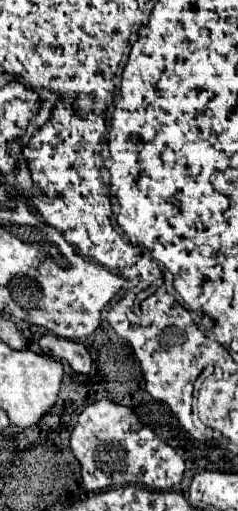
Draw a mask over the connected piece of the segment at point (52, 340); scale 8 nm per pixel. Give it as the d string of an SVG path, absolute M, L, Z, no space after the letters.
M49 333L49 335L41 337L39 345L41 345L43 353L47 353L47 355L51 355L55 359L67 361L73 371L89 373L91 357L89 357L89 351L85 349L83 343L69 341L69 339L63 339L63 337L57 337L57 335Z

